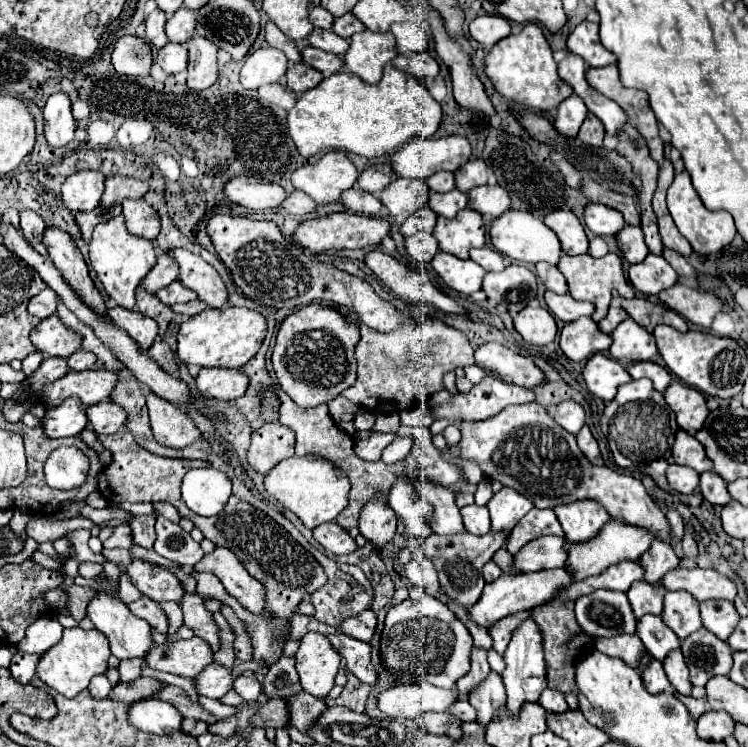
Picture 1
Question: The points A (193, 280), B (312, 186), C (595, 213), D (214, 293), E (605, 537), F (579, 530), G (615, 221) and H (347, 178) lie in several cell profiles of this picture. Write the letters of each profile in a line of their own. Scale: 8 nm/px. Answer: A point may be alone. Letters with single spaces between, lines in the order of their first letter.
A D
B H
C G
E
F

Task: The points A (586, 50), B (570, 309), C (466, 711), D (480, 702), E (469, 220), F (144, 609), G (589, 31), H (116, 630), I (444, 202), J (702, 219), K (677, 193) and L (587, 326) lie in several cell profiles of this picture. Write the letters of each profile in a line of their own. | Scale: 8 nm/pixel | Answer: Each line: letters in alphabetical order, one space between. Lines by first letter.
A G
B
C
D
E
F
H
I
J K
L

